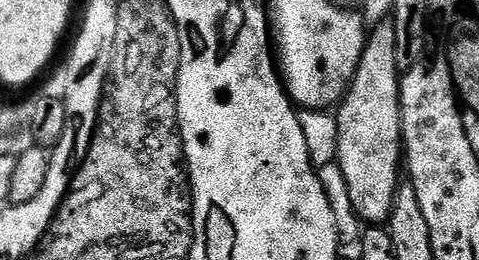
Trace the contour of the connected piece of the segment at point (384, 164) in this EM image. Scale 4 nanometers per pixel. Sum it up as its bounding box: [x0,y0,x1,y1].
[335,18,402,226]

